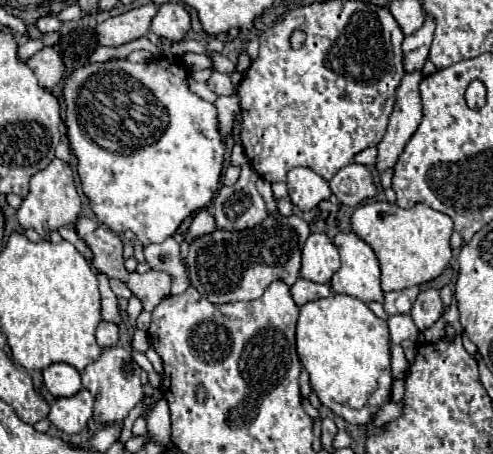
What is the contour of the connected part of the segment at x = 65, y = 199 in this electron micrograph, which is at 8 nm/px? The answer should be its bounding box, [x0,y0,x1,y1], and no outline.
[17,159,81,239]

